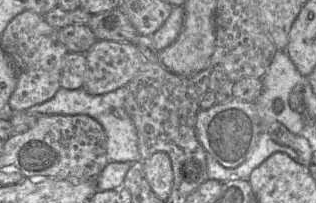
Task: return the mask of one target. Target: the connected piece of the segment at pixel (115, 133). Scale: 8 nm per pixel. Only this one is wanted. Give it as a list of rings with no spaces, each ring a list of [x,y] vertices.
[[[123,86],[106,94],[92,95],[81,89],[69,90],[60,88],[48,101],[34,105],[22,113],[29,116],[39,115],[88,115],[101,124],[106,134],[107,158],[110,162],[138,162],[141,159],[138,148],[136,128],[124,109],[128,89]]]

